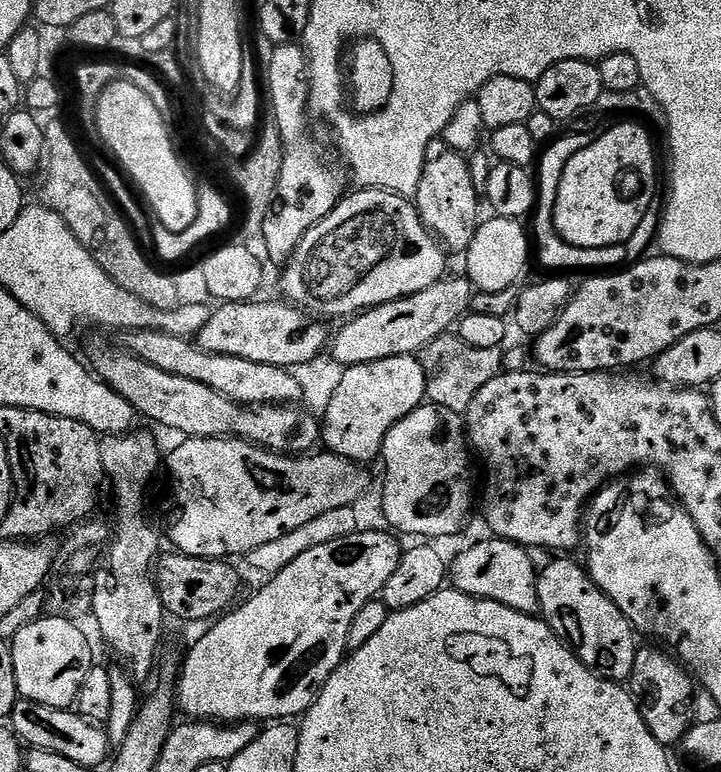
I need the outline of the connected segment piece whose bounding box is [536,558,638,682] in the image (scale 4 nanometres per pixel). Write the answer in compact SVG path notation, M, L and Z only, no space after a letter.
M553 559L550 566L539 569L536 589L540 603L539 615L595 676L601 676L603 680L617 682L627 681L631 677L638 651L638 643L636 644L638 633L626 618L626 614L622 614L622 610L618 610L618 606L614 606L612 599L596 585L581 565L579 568L572 560Z

